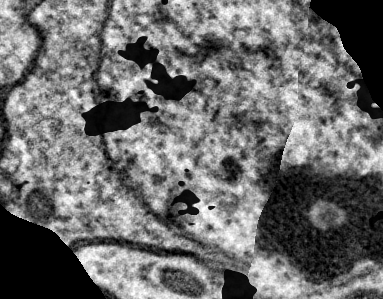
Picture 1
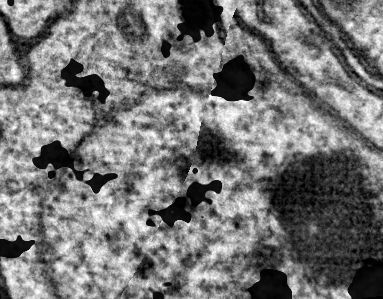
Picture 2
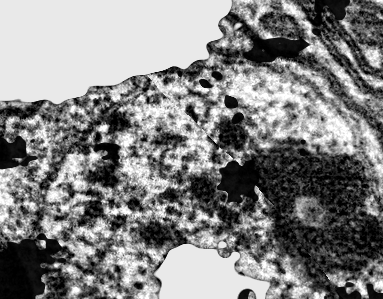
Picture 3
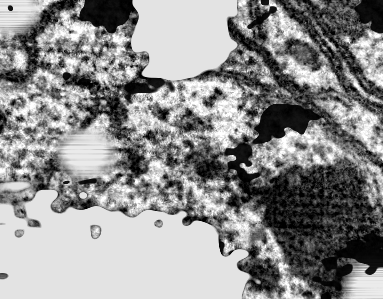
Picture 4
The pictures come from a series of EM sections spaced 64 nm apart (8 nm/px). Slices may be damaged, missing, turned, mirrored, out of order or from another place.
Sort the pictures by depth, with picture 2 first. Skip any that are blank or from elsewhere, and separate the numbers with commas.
2, 4, 1, 3

